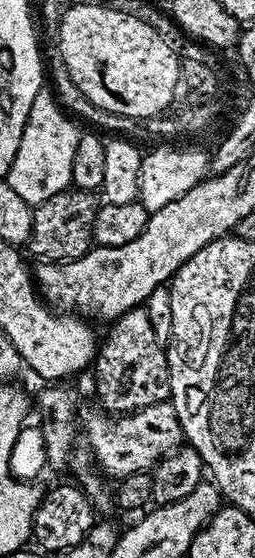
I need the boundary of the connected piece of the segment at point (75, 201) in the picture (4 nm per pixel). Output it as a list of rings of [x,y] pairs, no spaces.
[[[68,189],[49,197],[49,201],[38,204],[33,211],[33,225],[29,248],[43,261],[66,261],[80,259],[93,246],[91,234],[93,221],[97,217],[101,199],[94,191]]]

